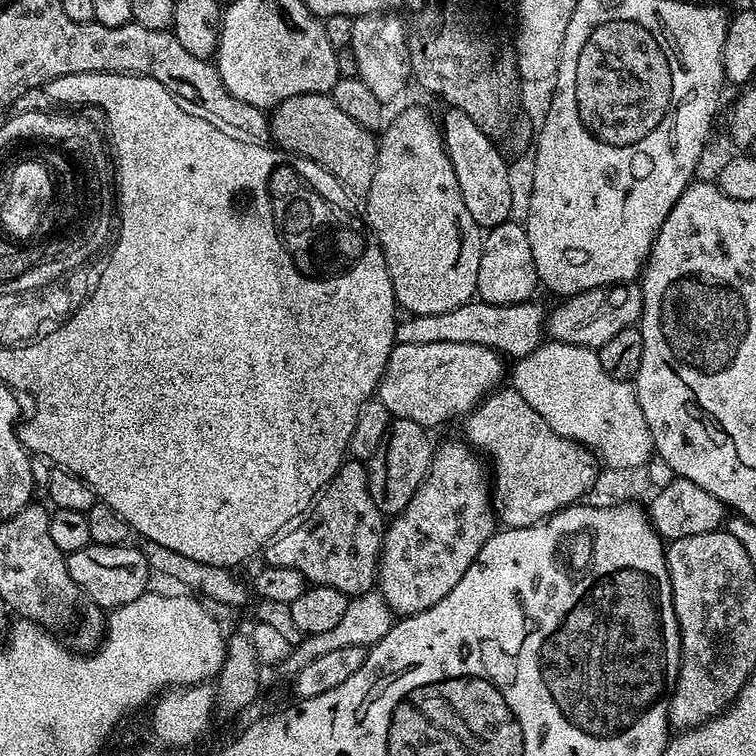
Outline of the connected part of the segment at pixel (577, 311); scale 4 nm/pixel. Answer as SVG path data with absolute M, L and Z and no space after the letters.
M636 282L609 284L606 288L591 288L573 296L561 299L556 309L546 316L546 332L552 340L570 346L582 346L598 350L618 330L633 327L642 314L642 290Z

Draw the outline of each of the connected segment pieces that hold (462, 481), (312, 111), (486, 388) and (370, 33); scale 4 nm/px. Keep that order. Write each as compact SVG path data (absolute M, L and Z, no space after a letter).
M448 440L433 451L432 465L422 486L410 498L406 510L391 517L384 529L376 584L397 617L413 616L442 602L462 574L470 570L470 562L478 558L478 550L486 546L497 527L489 477L485 469L480 469L481 461L460 444Z
M319 92L286 98L286 102L271 109L270 136L273 141L276 139L277 149L285 148L288 151L285 153L292 156L304 156L334 174L353 197L363 197L370 190L376 165L377 137L369 129L358 126L354 118L342 114L331 95Z
M425 342L423 346L413 344L397 344L390 350L390 358L386 362L384 372L380 376L378 398L382 406L386 406L389 417L410 418L410 422L418 422L423 428L435 429L435 424L446 420L463 418L505 379L506 364L500 353L486 346L474 346L472 342Z
M373 14L357 16L352 21L354 34L351 48L358 62L358 76L370 86L377 98L391 102L407 84L410 84L411 63L408 61L407 34L405 25L396 14Z

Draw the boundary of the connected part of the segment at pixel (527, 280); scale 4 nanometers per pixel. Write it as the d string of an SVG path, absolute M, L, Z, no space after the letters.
M509 218L505 224L487 229L484 236L482 262L478 262L478 286L476 296L485 304L521 304L537 294L538 281L534 254L530 254L530 242L523 223Z

